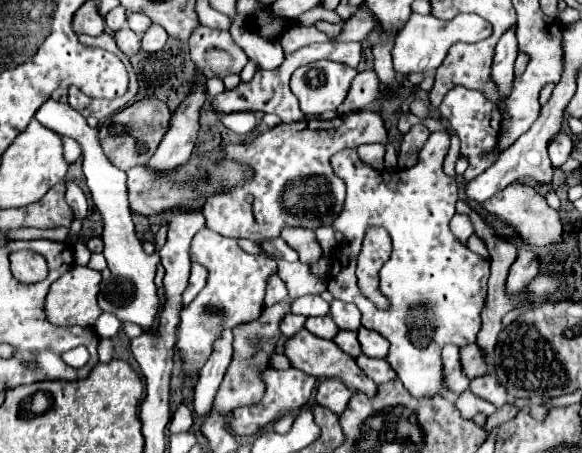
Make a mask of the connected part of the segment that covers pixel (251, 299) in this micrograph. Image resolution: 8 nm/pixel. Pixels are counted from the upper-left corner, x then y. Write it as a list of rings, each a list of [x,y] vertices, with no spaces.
[[[206,228],[194,236],[190,256],[210,270],[210,278],[204,290],[182,310],[176,348],[182,356],[182,376],[198,378],[200,368],[212,354],[212,344],[222,330],[260,318],[260,310],[264,310],[266,282],[278,272],[278,264],[270,256],[248,254],[234,238],[226,238]]]

